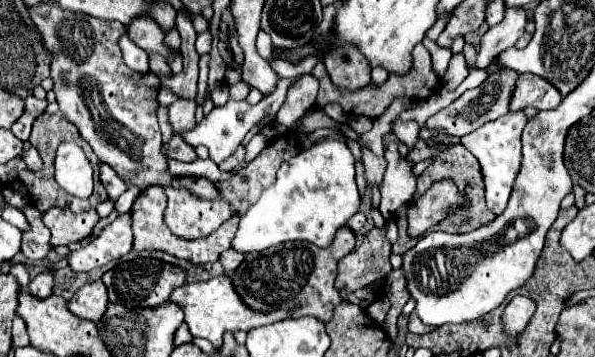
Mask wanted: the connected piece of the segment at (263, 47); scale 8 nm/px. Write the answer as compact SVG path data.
M259 31L259 35L257 35L257 51L265 59L273 59L273 45L271 45L271 39L265 31Z

